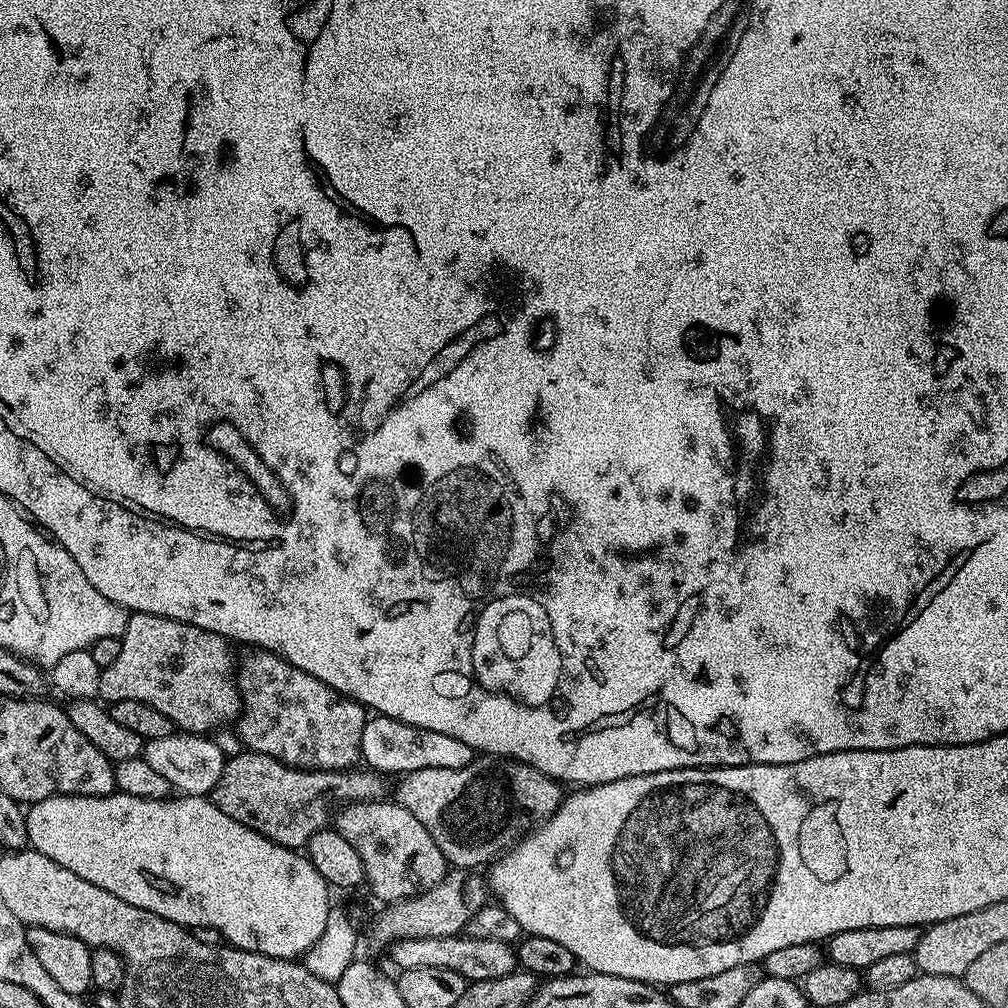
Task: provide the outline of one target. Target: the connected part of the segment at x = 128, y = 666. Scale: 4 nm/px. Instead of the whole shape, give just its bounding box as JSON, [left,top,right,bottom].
[101,612,242,734]

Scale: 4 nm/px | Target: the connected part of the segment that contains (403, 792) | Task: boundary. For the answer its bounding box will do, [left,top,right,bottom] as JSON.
[395,755,566,870]

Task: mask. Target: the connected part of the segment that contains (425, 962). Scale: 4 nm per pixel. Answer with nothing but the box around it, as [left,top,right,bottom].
[391,934,517,982]

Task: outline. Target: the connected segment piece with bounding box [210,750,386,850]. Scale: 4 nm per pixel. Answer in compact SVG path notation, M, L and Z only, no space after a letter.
M244 750L237 757L225 759L224 769L210 793L210 799L214 806L218 806L218 810L222 810L222 814L234 818L234 822L242 822L242 826L250 826L250 830L270 838L270 842L300 850L318 830L329 827L334 810L345 804L361 804L364 800L385 799L385 777L375 770L360 771L312 772L309 768L291 768L289 764L278 762L278 758L270 758L270 754Z

